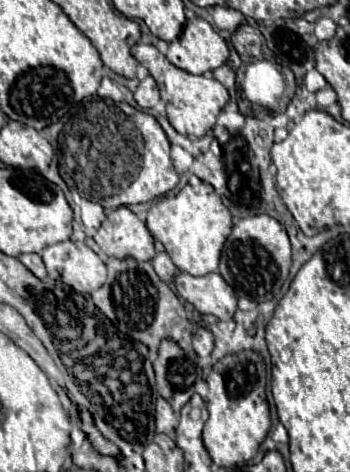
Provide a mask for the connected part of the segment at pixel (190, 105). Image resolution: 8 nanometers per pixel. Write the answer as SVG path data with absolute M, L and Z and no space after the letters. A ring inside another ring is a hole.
M136 44L132 54L140 64L144 64L148 68L152 78L156 80L156 84L160 88L160 94L162 94L162 102L166 104L168 120L176 128L176 132L180 132L184 136L204 136L216 124L216 118L218 118L220 110L226 106L226 102L230 98L228 90L216 78L194 76L194 74L188 74L186 70L176 68L152 44Z

